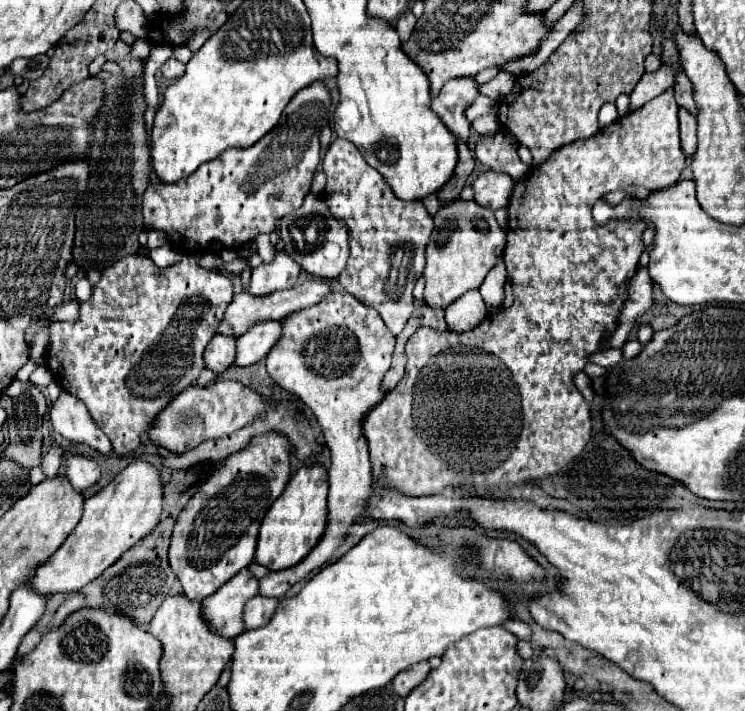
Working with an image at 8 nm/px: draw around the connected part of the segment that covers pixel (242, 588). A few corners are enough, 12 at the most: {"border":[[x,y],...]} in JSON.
{"border":[[239,571],[201,601],[219,635],[243,631],[243,605],[259,595],[259,581]]}

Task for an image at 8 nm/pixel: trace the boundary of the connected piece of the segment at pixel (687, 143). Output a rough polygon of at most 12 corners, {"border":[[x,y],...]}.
{"border":[[681,107],[681,147],[697,151],[697,119]]}

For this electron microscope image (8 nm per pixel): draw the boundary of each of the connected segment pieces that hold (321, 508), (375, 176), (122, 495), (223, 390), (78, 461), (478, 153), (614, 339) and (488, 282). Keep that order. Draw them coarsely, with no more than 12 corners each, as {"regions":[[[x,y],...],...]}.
{"regions":[[[301,467],[265,515],[255,561],[283,571],[327,527],[327,473]],[[359,149],[323,157],[329,213],[349,227],[337,283],[399,335],[433,217],[399,201]],[[133,461],[87,499],[29,589],[71,593],[159,523],[163,485]],[[243,383],[189,387],[149,439],[183,453],[249,425],[267,401]],[[69,457],[65,477],[77,491],[93,487],[101,469],[93,459]],[[507,131],[483,137],[475,157],[512,179],[525,177],[517,141]],[[647,269],[629,281],[617,327],[601,349],[621,349],[653,305]],[[503,259],[489,271],[479,293],[487,311],[503,307],[507,271]]]}

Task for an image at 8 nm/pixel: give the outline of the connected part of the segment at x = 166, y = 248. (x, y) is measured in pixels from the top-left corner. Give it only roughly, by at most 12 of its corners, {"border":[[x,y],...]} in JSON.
{"border":[[161,245],[149,251],[157,267],[169,267],[183,257],[173,245]]}

